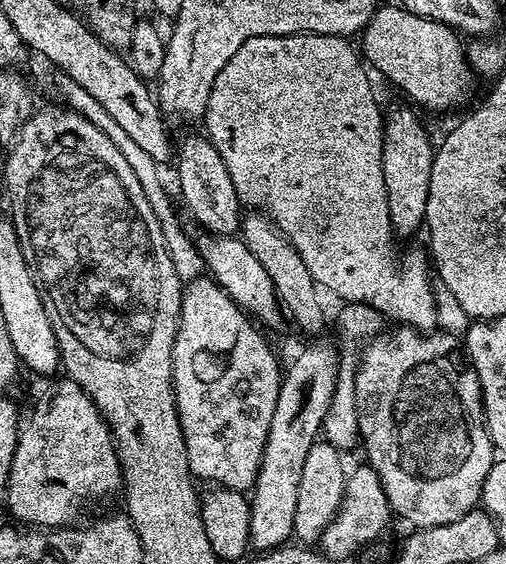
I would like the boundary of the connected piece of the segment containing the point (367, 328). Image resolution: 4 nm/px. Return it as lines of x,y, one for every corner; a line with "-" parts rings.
346,302
342,304
337,315
337,350
338,350
338,374
339,395
334,396
330,413
325,418
323,426
324,438
341,451
355,445
358,442
358,415
357,400
355,399
355,375
358,374
359,363
370,342
385,329
385,318
382,313
375,311
369,304
355,304

